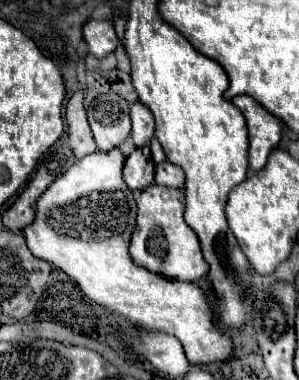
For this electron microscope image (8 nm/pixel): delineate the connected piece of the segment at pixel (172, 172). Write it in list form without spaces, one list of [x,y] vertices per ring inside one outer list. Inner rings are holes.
[[[165,160],[155,166],[155,182],[161,186],[169,186],[169,188],[183,188],[185,174],[179,166]]]

